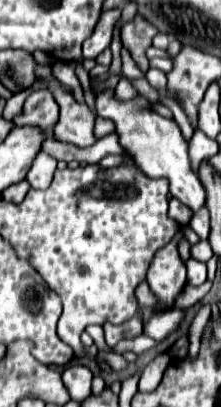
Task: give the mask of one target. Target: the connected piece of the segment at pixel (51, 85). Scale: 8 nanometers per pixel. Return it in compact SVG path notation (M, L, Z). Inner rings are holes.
M37 64L35 66L35 80L41 82L59 104L59 119L54 127L53 138L59 138L59 142L67 142L79 148L87 148L95 144L93 136L93 122L95 114L89 110L85 102L77 102L69 92L63 90L61 82L51 72L51 66Z

